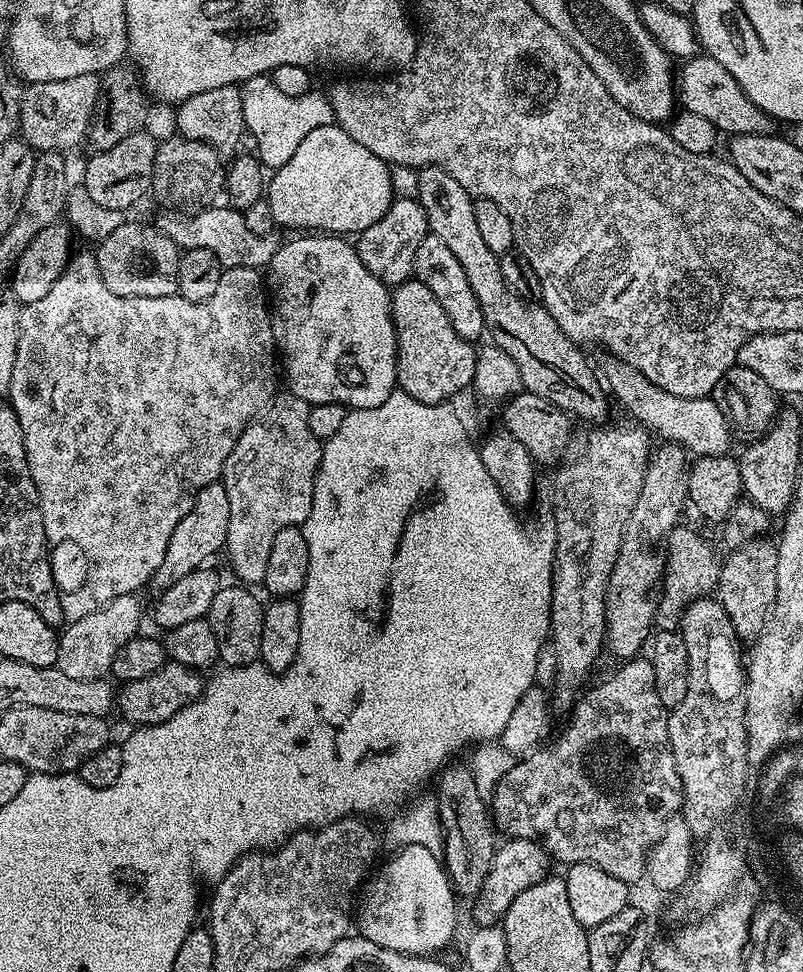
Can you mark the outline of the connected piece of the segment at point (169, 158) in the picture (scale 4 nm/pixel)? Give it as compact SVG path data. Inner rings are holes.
M175 138L159 145L154 158L151 199L156 199L164 210L196 210L207 196L219 193L224 186L225 165L220 165L221 153L197 140Z

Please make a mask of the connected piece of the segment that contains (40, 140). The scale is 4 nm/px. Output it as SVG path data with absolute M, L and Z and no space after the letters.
M82 74L78 78L62 78L58 82L42 82L28 84L20 97L19 135L25 144L29 144L37 153L58 152L67 153L67 148L76 148L85 143L88 126L96 113L96 106L101 99L100 80L90 74Z

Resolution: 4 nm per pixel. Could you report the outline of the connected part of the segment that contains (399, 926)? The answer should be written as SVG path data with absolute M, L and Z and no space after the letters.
M406 844L399 850L397 856L381 866L372 881L369 879L363 885L358 900L359 935L407 956L440 954L456 932L458 897L441 857L433 849L424 844Z

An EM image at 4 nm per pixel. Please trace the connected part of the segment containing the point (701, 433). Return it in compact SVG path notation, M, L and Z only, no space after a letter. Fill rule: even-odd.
M608 358L604 364L602 380L610 393L629 412L631 419L647 428L649 433L660 435L664 442L682 444L693 457L723 456L729 451L728 443L734 437L730 431L728 419L716 405L715 399L699 396L698 398L678 398L650 382L644 374L624 360Z

